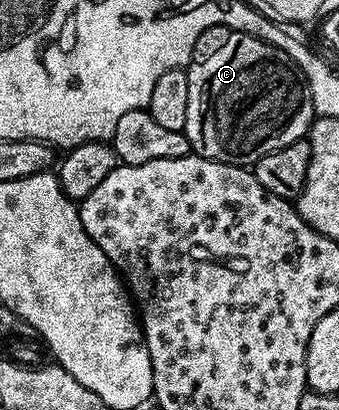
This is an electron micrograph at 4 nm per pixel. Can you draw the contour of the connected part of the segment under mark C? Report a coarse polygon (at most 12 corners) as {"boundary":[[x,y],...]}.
{"boundary":[[211,27],[186,68],[184,136],[204,159],[255,165],[307,136],[293,59]]}

